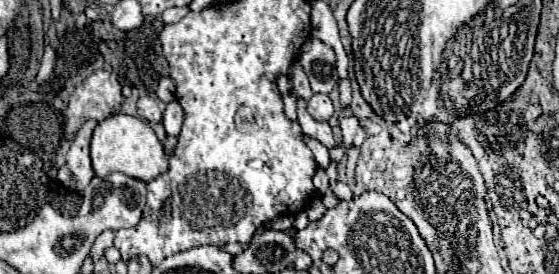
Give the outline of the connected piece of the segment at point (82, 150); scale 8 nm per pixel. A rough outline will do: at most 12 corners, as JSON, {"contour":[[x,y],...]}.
{"contour":[[96,119],[78,129],[66,153],[66,165],[76,175],[80,191],[96,175],[90,161],[90,137]]}

